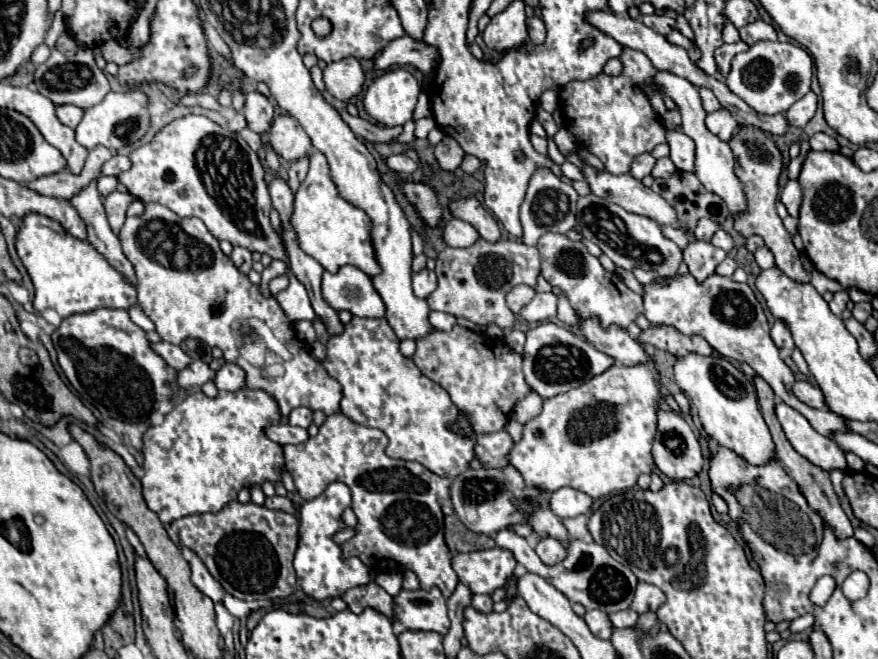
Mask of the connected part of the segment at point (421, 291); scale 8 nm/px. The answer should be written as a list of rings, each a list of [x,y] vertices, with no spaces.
[[[422,269],[420,273],[414,273],[412,277],[412,287],[416,297],[426,299],[434,289],[436,289],[436,275],[430,269]]]

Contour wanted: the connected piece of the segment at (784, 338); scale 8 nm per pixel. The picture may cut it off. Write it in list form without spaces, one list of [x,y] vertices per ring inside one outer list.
[[[774,321],[772,325],[772,341],[780,347],[780,349],[794,349],[794,341],[792,341],[792,333],[788,333],[788,325],[784,325],[784,321]]]

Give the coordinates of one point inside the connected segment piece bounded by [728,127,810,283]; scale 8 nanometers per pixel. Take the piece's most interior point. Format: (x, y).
(758, 162)

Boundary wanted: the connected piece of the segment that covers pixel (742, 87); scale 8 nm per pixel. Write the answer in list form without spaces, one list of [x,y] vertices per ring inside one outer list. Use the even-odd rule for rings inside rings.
[[[758,41],[746,53],[738,53],[732,59],[732,71],[726,77],[726,85],[758,113],[776,115],[786,113],[810,91],[810,79],[812,59],[802,47],[780,41]]]

